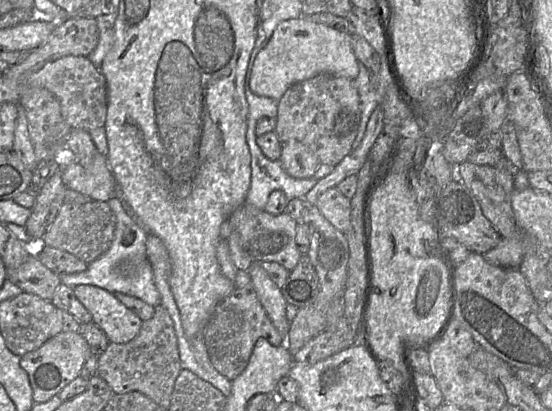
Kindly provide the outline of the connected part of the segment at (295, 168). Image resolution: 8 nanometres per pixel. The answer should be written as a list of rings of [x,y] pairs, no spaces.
[[[287,141],[281,146],[279,161],[288,175],[298,179],[313,177],[321,163],[312,150],[298,141]]]

